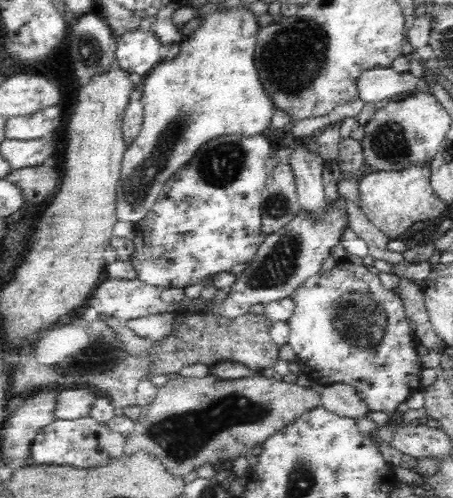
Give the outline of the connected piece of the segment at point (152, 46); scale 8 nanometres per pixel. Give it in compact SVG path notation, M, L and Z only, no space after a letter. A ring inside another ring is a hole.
M142 27L117 37L116 61L129 73L145 77L160 62L163 54L162 41L157 32Z

